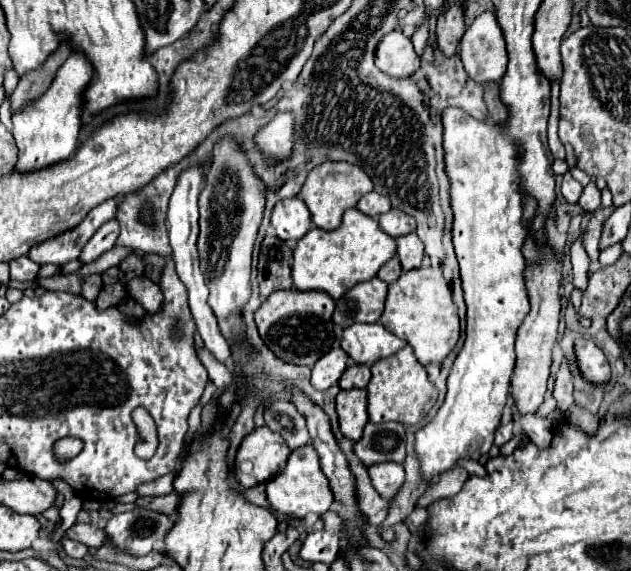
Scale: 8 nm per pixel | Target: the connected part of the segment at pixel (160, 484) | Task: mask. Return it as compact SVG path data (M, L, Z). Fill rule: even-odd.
M176 473L162 475L160 479L154 479L152 483L146 483L144 487L138 487L138 493L140 495L150 495L150 497L168 495L168 493L174 491L174 477L176 477Z

